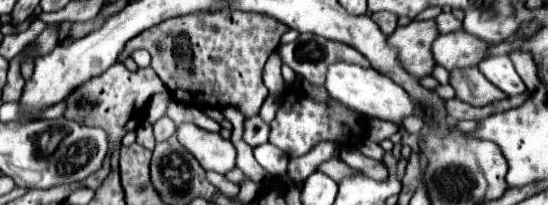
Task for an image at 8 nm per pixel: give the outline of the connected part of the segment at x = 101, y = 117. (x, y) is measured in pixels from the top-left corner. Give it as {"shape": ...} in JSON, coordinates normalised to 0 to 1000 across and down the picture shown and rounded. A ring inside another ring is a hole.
{"shape":[[[224,312],[199,322],[184,371],[166,380],[162,400],[148,410],[122,488],[119,576],[151,595],[159,615],[184,615],[199,663],[199,741],[206,741],[206,712],[221,712],[224,654],[250,634],[265,566],[265,527],[272,507],[276,459],[301,449],[301,410],[294,380],[286,380],[283,341],[276,322],[254,332],[250,351],[235,351]]]}

